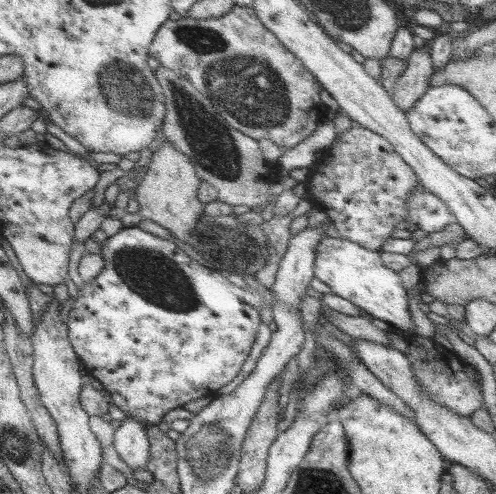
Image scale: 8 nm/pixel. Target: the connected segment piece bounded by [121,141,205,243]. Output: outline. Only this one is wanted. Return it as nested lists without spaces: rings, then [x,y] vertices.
[[[165,141],[153,152],[152,160],[148,164],[148,172],[137,185],[135,198],[139,210],[135,214],[127,213],[121,218],[123,226],[126,228],[138,226],[138,222],[142,219],[152,220],[170,230],[170,234],[178,240],[187,243],[190,230],[204,212],[205,205],[197,196],[200,183],[190,159],[178,152],[178,148],[174,148],[170,142]]]

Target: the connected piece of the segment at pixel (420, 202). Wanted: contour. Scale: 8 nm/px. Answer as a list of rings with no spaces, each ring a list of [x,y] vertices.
[[[418,187],[418,190],[410,194],[408,200],[407,223],[424,230],[424,232],[438,232],[453,221],[452,214],[446,204],[427,192],[424,187]]]

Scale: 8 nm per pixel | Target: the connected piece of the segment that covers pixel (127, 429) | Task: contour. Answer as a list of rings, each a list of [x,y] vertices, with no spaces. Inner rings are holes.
[[[126,418],[114,432],[114,448],[126,466],[133,471],[146,468],[151,457],[146,427],[136,420]]]

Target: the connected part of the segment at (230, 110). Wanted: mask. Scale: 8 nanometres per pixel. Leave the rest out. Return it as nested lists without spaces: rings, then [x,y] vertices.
[[[235,5],[220,18],[196,20],[181,17],[176,21],[167,20],[154,35],[147,54],[156,58],[160,66],[185,76],[198,92],[211,100],[212,106],[228,122],[228,126],[253,140],[270,140],[282,151],[288,151],[314,133],[320,122],[323,107],[321,84],[302,61],[264,26],[252,7]]]

